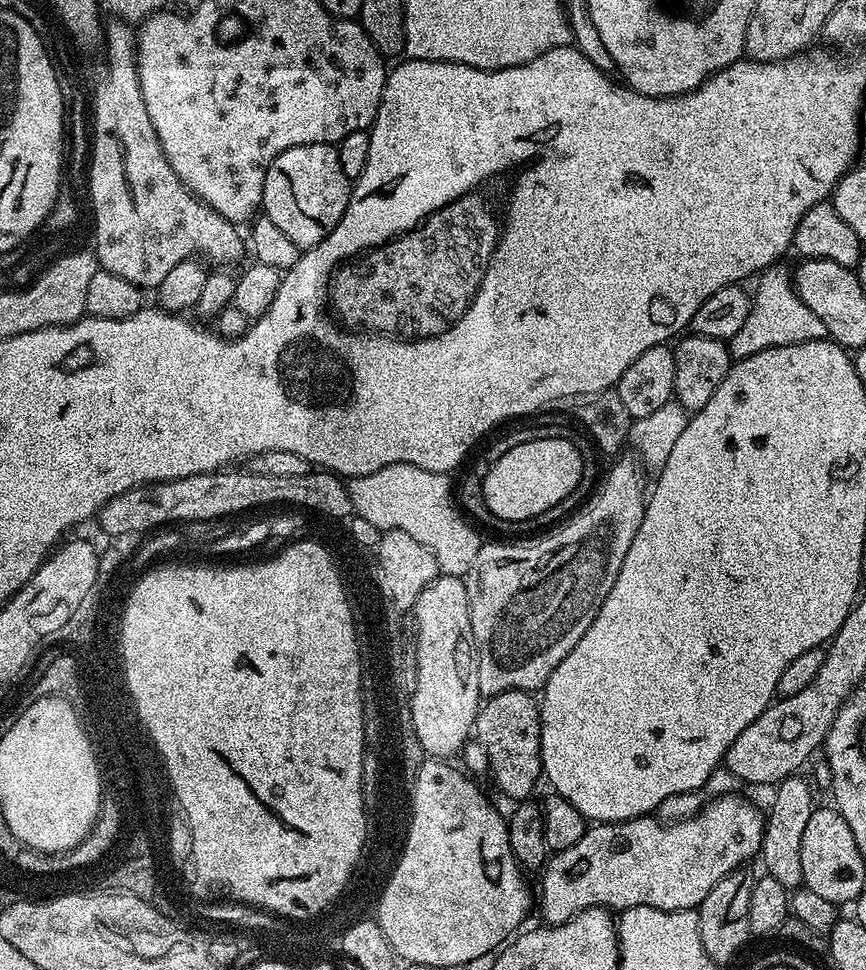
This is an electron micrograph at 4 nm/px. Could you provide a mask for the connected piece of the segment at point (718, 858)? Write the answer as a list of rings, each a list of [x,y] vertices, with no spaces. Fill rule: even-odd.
[[[729,794],[727,796],[718,796],[716,799],[711,800],[706,807],[701,808],[696,815],[685,820],[661,822],[651,815],[646,815],[639,816],[633,820],[623,820],[613,824],[596,824],[589,827],[582,834],[582,838],[578,838],[578,842],[574,842],[574,846],[570,846],[570,850],[562,850],[555,853],[542,869],[544,881],[540,884],[540,892],[538,888],[538,912],[540,908],[541,914],[544,915],[543,923],[545,925],[564,924],[567,920],[574,918],[579,912],[587,908],[623,910],[625,908],[633,908],[634,906],[650,906],[663,912],[687,912],[699,909],[701,902],[706,898],[706,894],[710,894],[710,890],[714,890],[714,886],[718,886],[718,882],[722,882],[722,878],[726,878],[728,872],[735,872],[737,868],[745,867],[749,863],[747,860],[751,856],[755,857],[760,851],[760,843],[764,837],[765,813],[763,811],[759,812],[746,797],[740,795]]]

